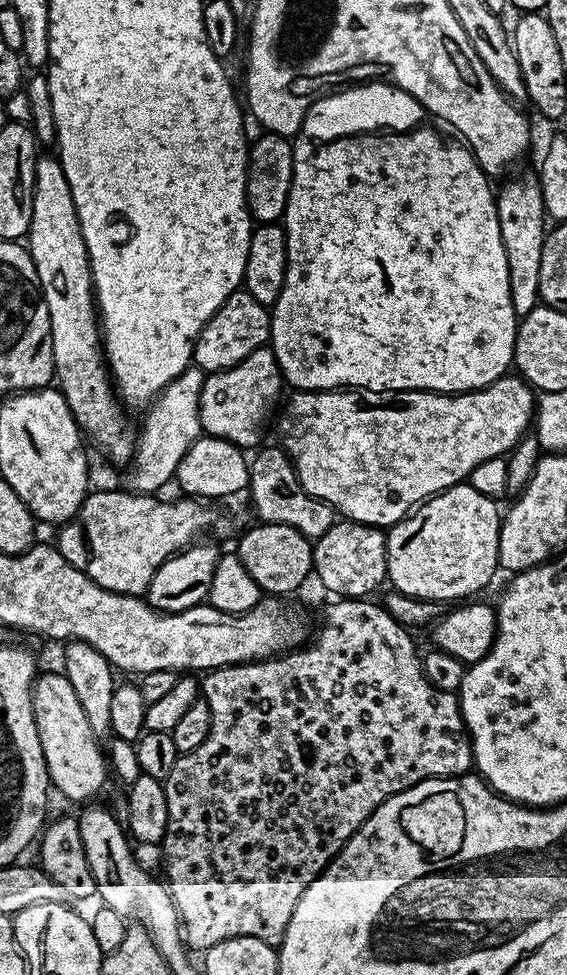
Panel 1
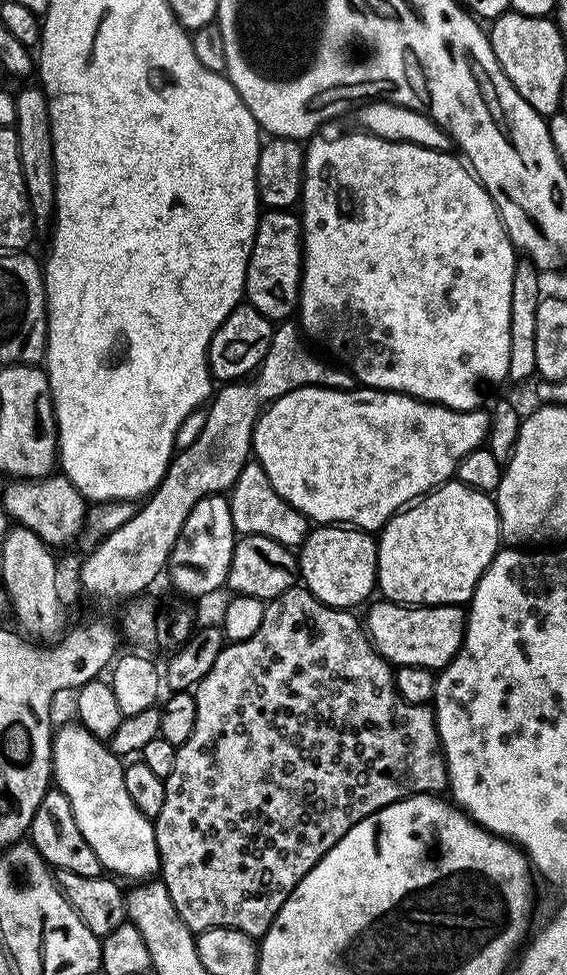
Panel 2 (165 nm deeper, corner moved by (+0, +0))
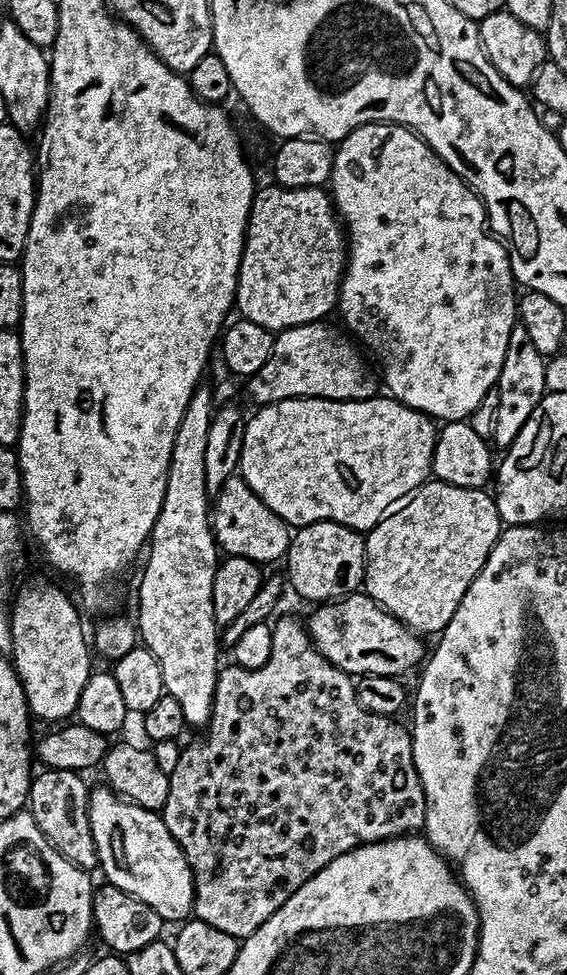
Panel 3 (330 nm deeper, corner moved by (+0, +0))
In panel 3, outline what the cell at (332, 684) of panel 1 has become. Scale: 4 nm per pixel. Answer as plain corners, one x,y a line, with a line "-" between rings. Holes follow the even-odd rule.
284,616
280,621
272,624
272,641
270,642
270,658
266,658
266,662
257,668
243,668
235,662
229,663
229,668
221,667
216,674
216,685
214,686
214,698
212,699
212,713
208,719
206,727
203,729
204,737
201,740
193,742
189,748
185,747
178,758
178,766
174,766
174,770
168,773
168,793
166,794
166,802
162,809
164,825
166,830
170,830
170,834
174,838
174,842
178,842
178,846
182,850
182,854
186,858
186,862
192,871
192,881
194,882
194,890
196,898
194,901
195,919
206,922
210,926
215,926
217,930
222,930
226,934
243,938
254,934
254,930
258,930
262,926
262,922
266,922
266,918
270,918
270,914
274,914
286,902
286,898
290,898
290,894
294,894
294,890
298,890
298,886
302,886
310,878
314,878
314,874
318,874
318,870
322,870
330,862
334,862
334,858
338,858
342,854
346,854
350,850
357,848
359,844
373,844
379,840
393,840
396,836
406,836
416,834
423,829
424,819
426,818
426,794
422,790
422,782
418,778
418,770
414,766
414,750
412,749
412,734
407,727
404,728
399,724
399,719
383,716
382,714
374,714
370,710
366,710
358,702
356,697
356,680
343,672
338,666
334,666
325,658
321,652
312,643
312,636
309,634
305,621
295,620
292,616

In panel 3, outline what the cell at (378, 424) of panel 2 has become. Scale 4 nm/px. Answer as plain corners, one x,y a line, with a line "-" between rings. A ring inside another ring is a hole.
377,394
368,400
323,400
306,396
302,400
265,404
255,411
244,425
238,472
255,496
262,498
290,526
333,520
361,534
367,533
389,509
411,496
432,476
437,425
431,416
387,394

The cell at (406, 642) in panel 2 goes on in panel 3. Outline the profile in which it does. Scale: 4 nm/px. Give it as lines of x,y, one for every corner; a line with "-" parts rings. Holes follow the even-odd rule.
357,590
352,593
350,596
342,596
339,600
333,600
331,602
324,602
319,605
320,608
317,610
316,613
313,614
312,617
307,617
306,620
306,627
312,636
312,643
315,644
316,648
319,650
319,652
322,653
322,655
329,660
331,664
334,666
338,666
343,672
348,673
349,676
353,678
359,678
362,676
394,676
397,678
403,677
403,672
408,672
411,670
412,667
419,665
421,661
425,659
426,656
426,648
424,652
424,644
419,635
417,633
413,632
412,629
406,627
406,625
403,624
398,618
394,618
389,612
386,611
385,608
380,607
379,604
376,603
376,601
372,600
368,597
367,594
365,594
363,591

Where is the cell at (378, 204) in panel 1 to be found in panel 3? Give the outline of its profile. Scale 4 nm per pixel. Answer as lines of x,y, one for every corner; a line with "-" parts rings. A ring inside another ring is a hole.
387,122
364,124
339,141
334,151
336,157
332,163
330,195
336,214
346,229
348,242
348,262
344,266
344,277
340,280
338,301
338,313
340,312
345,324
343,327
357,341
360,339
359,343
365,349
368,347
376,355
377,362
381,364
378,372
382,377
383,387
384,384
388,387
385,388
387,395
393,400
401,400
406,406
431,416
436,422
467,421
482,402
482,398
486,398
486,394
493,391
499,382
502,358
506,358
506,342
510,342
510,330
518,323
518,288
508,261
507,247
490,231
480,197
411,128

